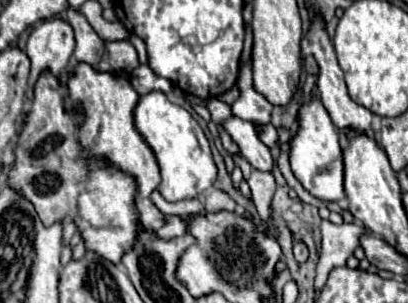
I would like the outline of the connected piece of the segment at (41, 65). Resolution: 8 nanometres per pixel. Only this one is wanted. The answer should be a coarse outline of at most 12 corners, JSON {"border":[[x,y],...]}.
{"border":[[66,19],[32,29],[26,55],[32,63],[26,93],[32,101],[38,77],[66,71],[74,31]]}

